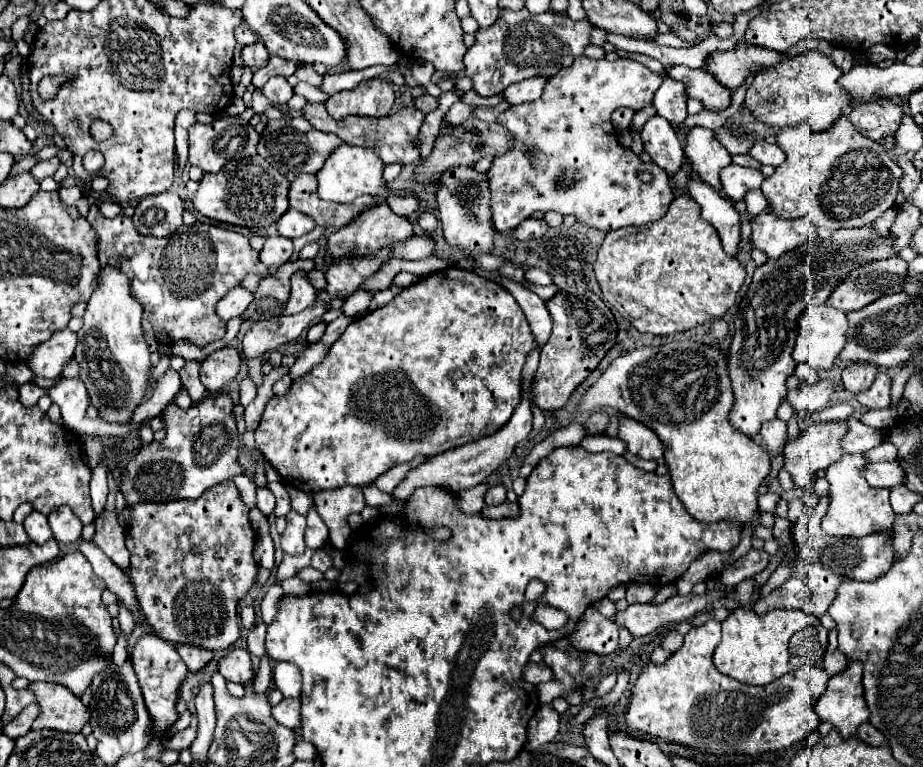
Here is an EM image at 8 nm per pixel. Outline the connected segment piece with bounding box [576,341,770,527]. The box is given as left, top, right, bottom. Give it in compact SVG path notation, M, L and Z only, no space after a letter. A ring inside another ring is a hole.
M696 341L668 343L662 347L640 347L610 363L594 385L586 389L576 411L592 411L612 407L650 427L664 443L664 459L670 469L672 485L688 513L700 523L730 521L748 527L758 515L758 487L770 473L770 455L750 437L736 431L728 421L734 393L726 369L726 355L718 347Z

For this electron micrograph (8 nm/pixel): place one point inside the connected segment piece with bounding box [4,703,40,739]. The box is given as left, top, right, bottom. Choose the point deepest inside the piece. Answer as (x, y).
(21, 723)

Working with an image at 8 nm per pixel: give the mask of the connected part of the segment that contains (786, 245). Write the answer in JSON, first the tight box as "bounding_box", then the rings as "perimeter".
{"bounding_box":[750,207,816,259],"perimeter":[[[768,207],[752,219],[750,243],[756,249],[766,251],[770,259],[780,257],[786,251],[798,249],[800,245],[816,237],[816,227],[808,221],[808,217],[782,219],[772,213],[772,207]]]}

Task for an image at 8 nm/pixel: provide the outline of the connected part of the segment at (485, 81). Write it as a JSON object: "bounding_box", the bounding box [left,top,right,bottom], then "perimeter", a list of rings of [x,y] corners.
{"bounding_box":[464,9,592,97],"perimeter":[[[528,9],[518,13],[504,11],[504,15],[498,17],[492,27],[476,33],[476,43],[464,57],[466,75],[474,81],[474,91],[480,97],[498,95],[506,87],[536,75],[548,79],[560,69],[572,65],[572,61],[584,53],[584,49],[590,45],[590,35],[592,23],[588,19],[572,21],[568,15],[564,17],[558,13],[532,15]]]}

